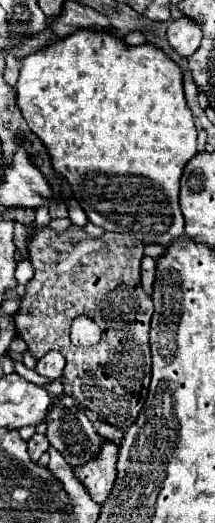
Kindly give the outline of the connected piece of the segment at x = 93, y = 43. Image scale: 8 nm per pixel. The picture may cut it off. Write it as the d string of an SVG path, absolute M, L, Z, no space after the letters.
M76 29L72 35L52 41L50 45L42 47L36 53L30 53L22 61L22 69L16 83L18 93L18 107L22 111L22 117L26 119L32 133L46 145L52 167L66 177L66 181L72 185L72 191L76 195L76 201L88 215L88 219L102 227L104 231L116 231L116 233L132 233L132 237L140 237L142 243L158 243L158 245L170 245L184 233L184 217L180 213L178 205L178 189L180 189L180 177L184 171L184 165L198 153L196 149L196 127L192 123L192 111L186 105L186 95L182 87L182 71L180 67L156 45L142 43L142 45L126 45L126 41L116 35L114 31L96 31L96 29Z

